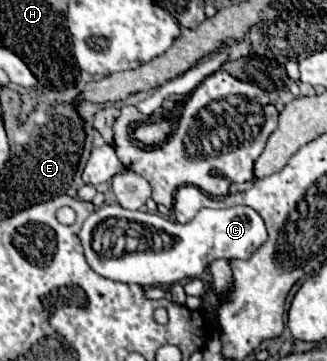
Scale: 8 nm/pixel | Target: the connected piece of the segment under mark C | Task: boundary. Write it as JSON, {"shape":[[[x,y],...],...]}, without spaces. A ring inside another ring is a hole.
{"shape":[[[105,205],[83,223],[79,239],[85,249],[85,259],[95,273],[113,281],[145,287],[195,279],[213,259],[249,259],[267,241],[267,229],[261,215],[247,205],[201,209],[189,223],[169,221],[145,211],[127,211],[119,205]],[[133,231],[139,233],[137,237],[149,235],[145,251],[125,251],[125,237]]]}

